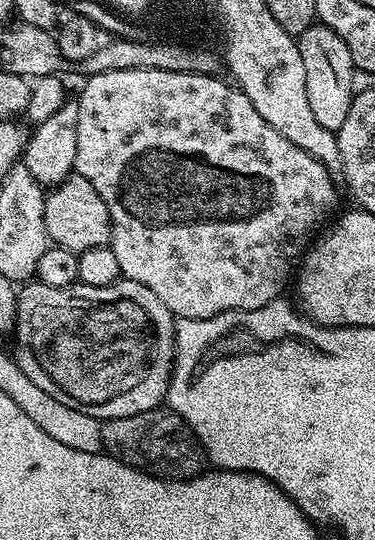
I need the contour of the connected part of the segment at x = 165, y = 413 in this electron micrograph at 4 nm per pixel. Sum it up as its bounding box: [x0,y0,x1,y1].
[105,407,205,481]

